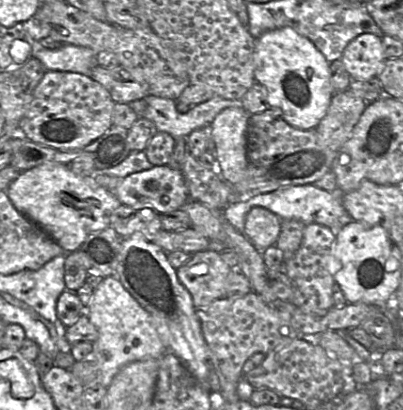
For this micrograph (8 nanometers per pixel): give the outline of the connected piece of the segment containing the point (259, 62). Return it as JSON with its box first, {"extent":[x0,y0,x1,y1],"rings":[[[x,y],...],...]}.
{"extent":[255,27,333,129],"rings":[[[291,27],[267,31],[256,39],[255,82],[267,90],[270,109],[295,128],[315,129],[326,115],[333,98],[329,64],[308,38]]]}

